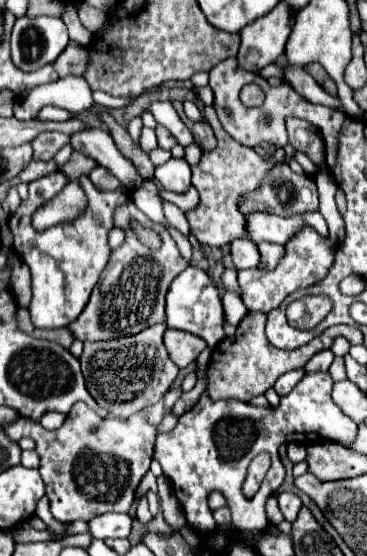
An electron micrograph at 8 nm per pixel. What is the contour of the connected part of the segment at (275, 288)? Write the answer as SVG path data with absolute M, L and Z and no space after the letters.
M303 228L291 242L287 242L285 250L287 250L285 258L271 272L261 270L261 268L237 272L237 280L241 286L241 300L247 306L247 310L267 314L269 310L277 308L291 292L295 292L299 288L307 288L307 286L319 282L319 278L325 278L327 270L331 268L331 262L333 262L335 244L329 238L319 236L315 230Z

